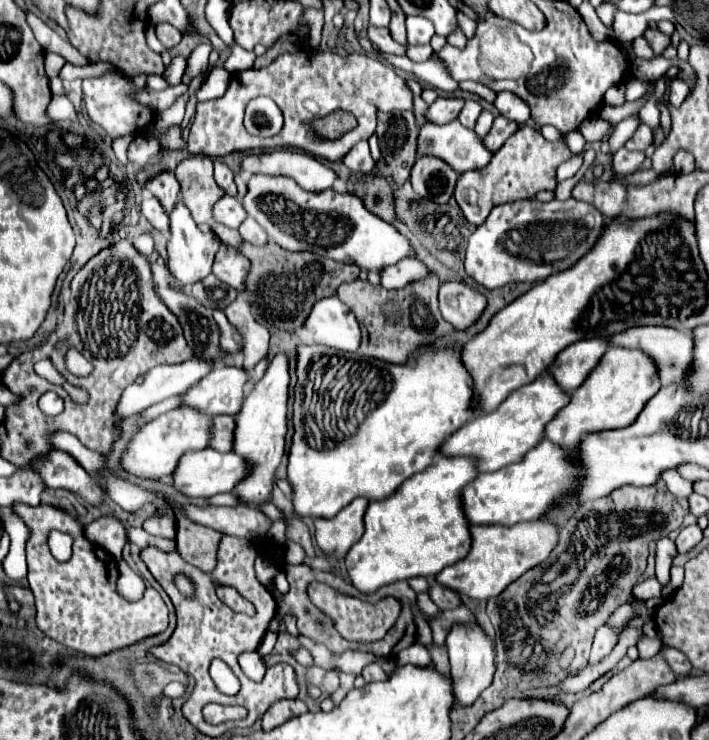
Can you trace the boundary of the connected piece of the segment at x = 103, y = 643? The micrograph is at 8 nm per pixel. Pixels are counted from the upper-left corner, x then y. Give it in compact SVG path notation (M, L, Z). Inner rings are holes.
M13 504L13 508L31 528L31 536L27 540L27 566L29 566L27 580L37 602L37 628L43 630L43 634L47 634L49 638L71 650L99 656L103 652L129 646L141 638L159 634L167 628L168 608L157 590L147 590L143 598L133 604L125 602L117 594L115 590L117 570L105 566L115 564L115 560L103 548L93 546L85 538L79 520L47 504L39 504L35 508L27 504ZM53 528L71 532L75 538L73 556L69 562L57 562L47 548L47 532Z

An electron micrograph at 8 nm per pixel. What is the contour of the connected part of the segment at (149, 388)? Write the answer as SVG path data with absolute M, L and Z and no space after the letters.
M191 358L191 360L183 362L183 364L173 364L173 366L155 366L149 372L145 372L143 378L137 378L135 384L125 388L125 392L121 394L121 400L115 406L115 416L117 418L131 418L137 412L141 412L141 410L145 410L145 408L149 408L149 406L153 406L157 402L163 402L169 396L183 394L183 390L187 390L189 386L199 382L199 378L203 378L209 370L211 370L211 364L203 362L199 358Z

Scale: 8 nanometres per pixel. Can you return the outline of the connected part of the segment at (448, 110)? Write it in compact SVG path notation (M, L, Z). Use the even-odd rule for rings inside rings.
M439 96L427 110L427 118L429 122L433 124L447 124L451 120L455 120L463 108L465 100L461 98L445 98L445 96Z

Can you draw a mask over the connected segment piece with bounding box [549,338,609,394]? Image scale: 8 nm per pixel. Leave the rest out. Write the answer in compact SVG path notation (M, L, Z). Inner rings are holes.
M589 338L567 346L549 366L549 372L555 378L557 386L563 392L575 392L589 376L589 372L597 366L607 348L609 344L603 338Z

